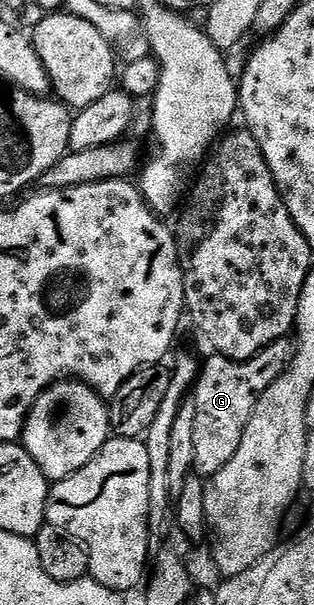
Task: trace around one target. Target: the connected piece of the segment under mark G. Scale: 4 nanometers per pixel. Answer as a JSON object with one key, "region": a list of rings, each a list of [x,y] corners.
{"region":[[[287,337],[271,342],[245,362],[235,362],[213,353],[212,359],[201,365],[194,387],[194,401],[197,412],[194,415],[194,460],[192,469],[199,477],[208,480],[228,463],[230,456],[242,440],[242,432],[248,417],[254,412],[257,397],[288,365],[294,346]]]}

